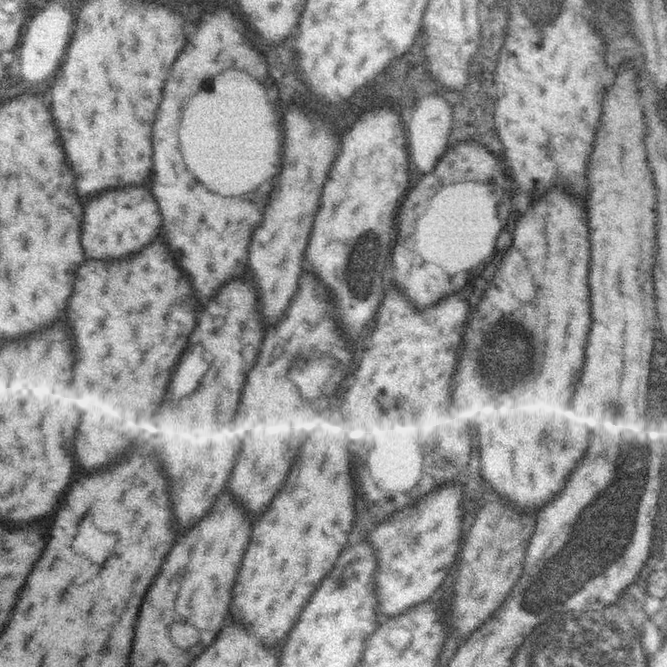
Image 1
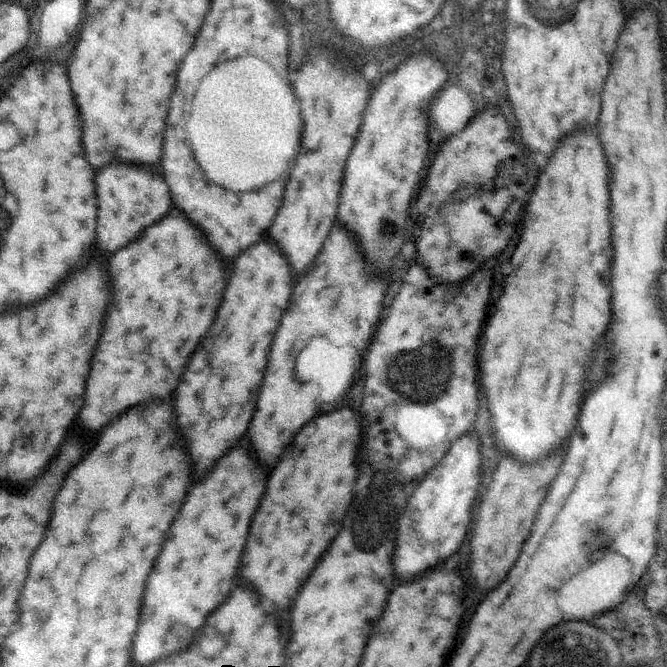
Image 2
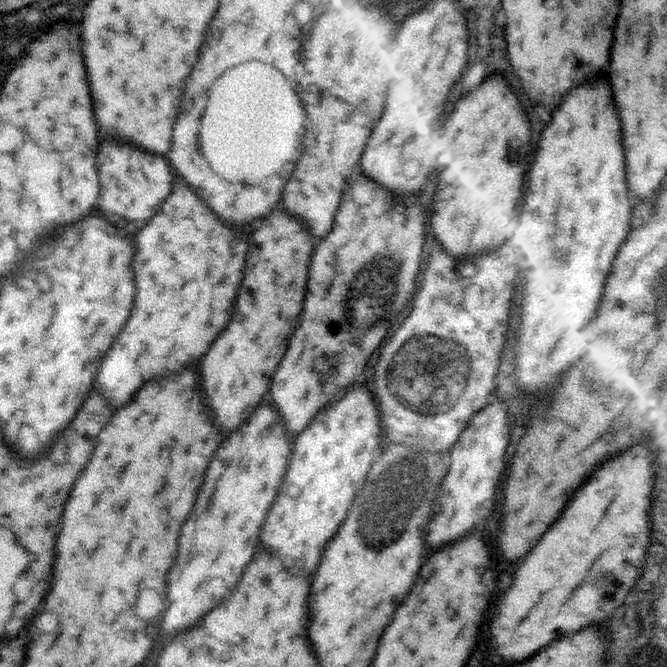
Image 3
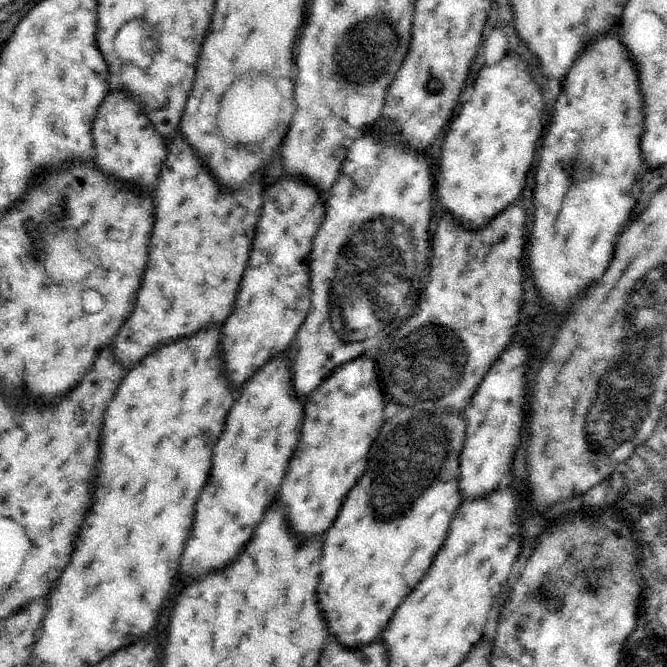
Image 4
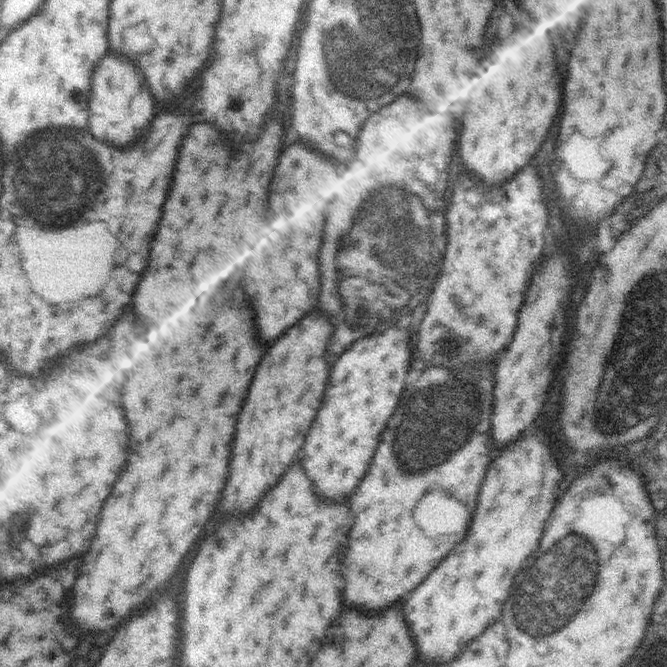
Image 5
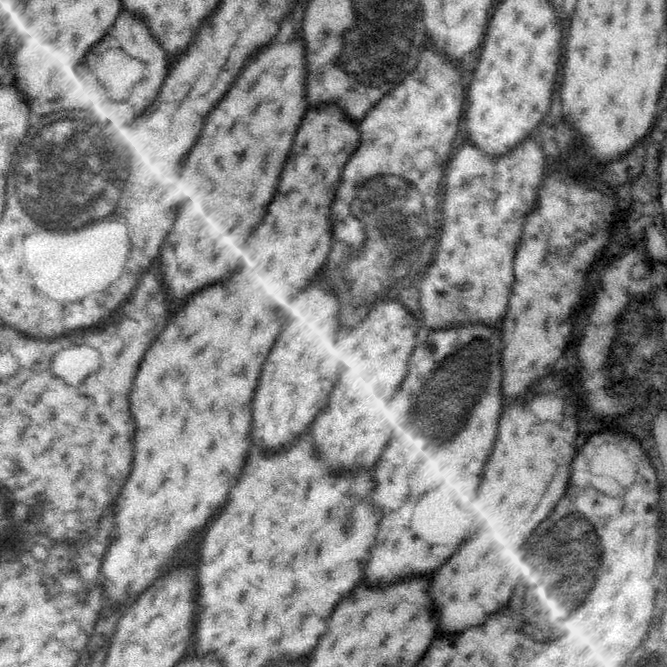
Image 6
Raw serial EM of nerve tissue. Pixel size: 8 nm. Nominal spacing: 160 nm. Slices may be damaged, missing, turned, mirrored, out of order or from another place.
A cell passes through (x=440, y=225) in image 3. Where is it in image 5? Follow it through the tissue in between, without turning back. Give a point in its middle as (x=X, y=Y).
(x=517, y=97)

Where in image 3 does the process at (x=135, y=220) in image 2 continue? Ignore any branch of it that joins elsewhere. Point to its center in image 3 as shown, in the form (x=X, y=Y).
(x=134, y=184)

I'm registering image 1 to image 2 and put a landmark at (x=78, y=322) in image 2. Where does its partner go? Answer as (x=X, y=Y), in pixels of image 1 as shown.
(x=70, y=321)

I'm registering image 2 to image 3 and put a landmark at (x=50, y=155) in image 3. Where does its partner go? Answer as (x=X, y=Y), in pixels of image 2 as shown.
(x=46, y=150)

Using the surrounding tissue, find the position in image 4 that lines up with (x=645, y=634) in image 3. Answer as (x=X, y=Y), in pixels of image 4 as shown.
(x=641, y=629)

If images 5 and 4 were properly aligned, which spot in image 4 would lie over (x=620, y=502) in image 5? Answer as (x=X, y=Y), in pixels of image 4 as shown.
(x=615, y=507)

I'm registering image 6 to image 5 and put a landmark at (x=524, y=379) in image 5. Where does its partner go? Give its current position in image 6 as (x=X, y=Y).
(x=515, y=379)

